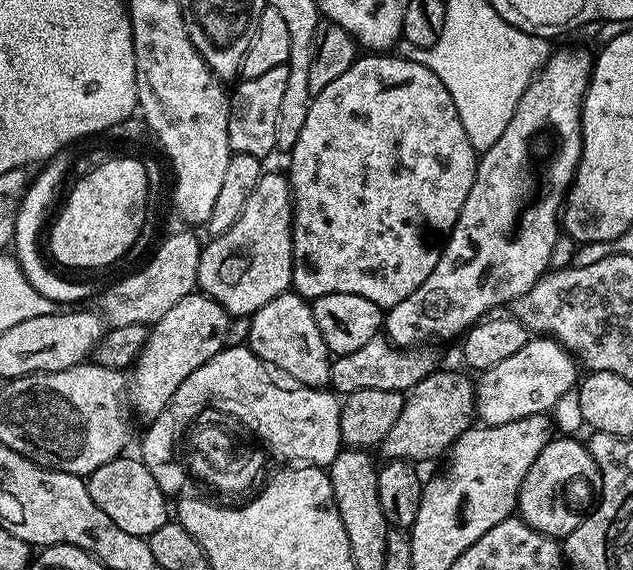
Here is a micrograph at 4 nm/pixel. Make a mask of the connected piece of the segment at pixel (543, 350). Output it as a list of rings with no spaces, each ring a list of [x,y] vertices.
[[[534,336],[508,360],[481,371],[476,382],[476,414],[485,425],[499,426],[524,416],[553,411],[557,401],[575,389],[579,381],[579,363],[574,355],[551,336]]]

